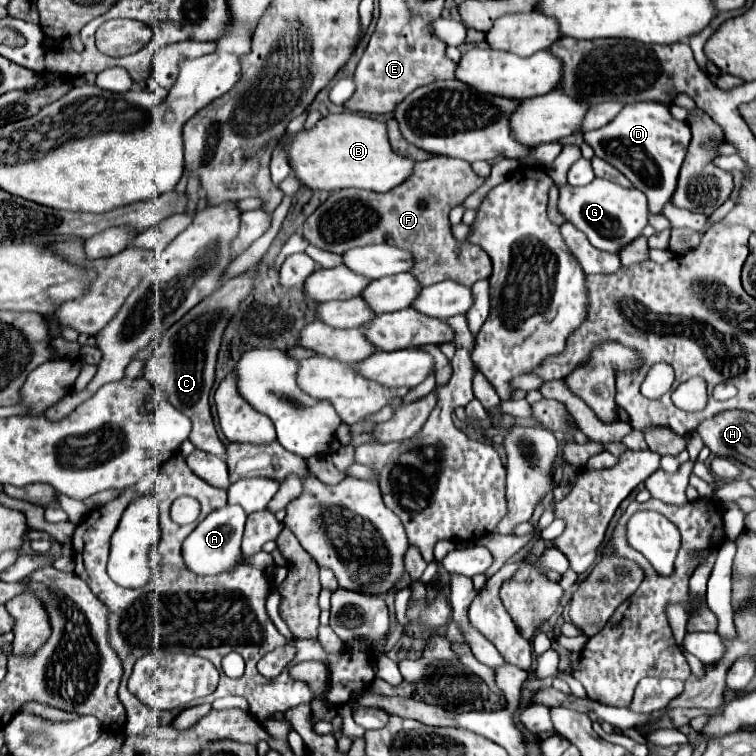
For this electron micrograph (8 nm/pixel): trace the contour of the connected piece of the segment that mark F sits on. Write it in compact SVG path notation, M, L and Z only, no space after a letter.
M431 157L419 161L409 183L401 183L389 193L361 191L361 189L341 189L327 197L323 205L305 221L303 237L331 253L345 253L353 247L373 245L373 243L393 243L397 247L409 247L417 251L417 271L411 271L421 279L421 285L433 285L445 279L473 285L479 279L489 279L491 259L479 245L459 243L451 233L449 211L463 203L485 179L477 177L469 163L449 157Z

